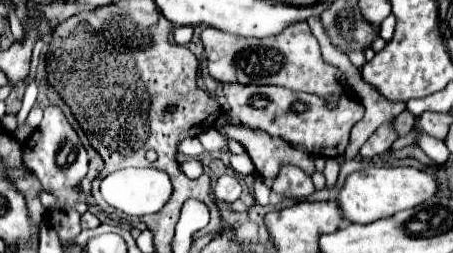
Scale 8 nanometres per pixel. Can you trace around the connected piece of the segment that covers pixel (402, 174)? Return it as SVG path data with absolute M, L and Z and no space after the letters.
M369 167L363 171L355 171L351 173L339 195L337 195L337 203L341 209L341 215L345 221L349 223L373 223L377 219L395 215L397 211L409 209L409 207L417 207L419 203L425 203L427 199L433 199L437 189L437 183L433 179L433 175L415 169L415 167Z

